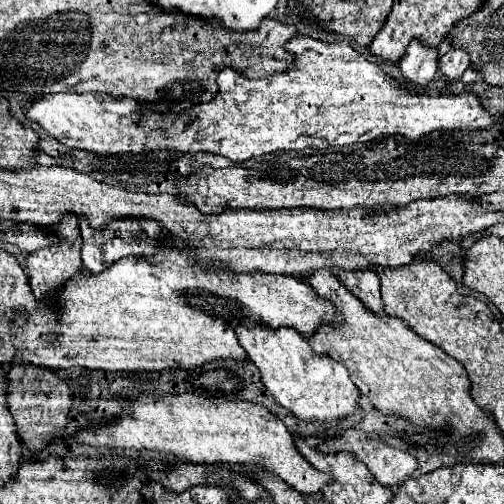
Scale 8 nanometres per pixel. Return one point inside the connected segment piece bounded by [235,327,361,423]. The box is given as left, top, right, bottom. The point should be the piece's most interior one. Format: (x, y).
(314, 387)

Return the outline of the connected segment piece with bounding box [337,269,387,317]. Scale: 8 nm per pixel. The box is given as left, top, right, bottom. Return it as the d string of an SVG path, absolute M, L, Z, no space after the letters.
M339 271L339 281L375 315L387 317L381 301L381 285L375 271Z

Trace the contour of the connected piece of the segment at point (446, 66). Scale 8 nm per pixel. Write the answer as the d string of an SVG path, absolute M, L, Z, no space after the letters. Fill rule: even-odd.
M461 49L447 51L443 57L439 57L439 73L447 79L447 83L459 81L467 67L469 67L469 55Z

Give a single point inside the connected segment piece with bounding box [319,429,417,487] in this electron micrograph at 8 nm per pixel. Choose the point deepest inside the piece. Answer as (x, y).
(390, 465)

